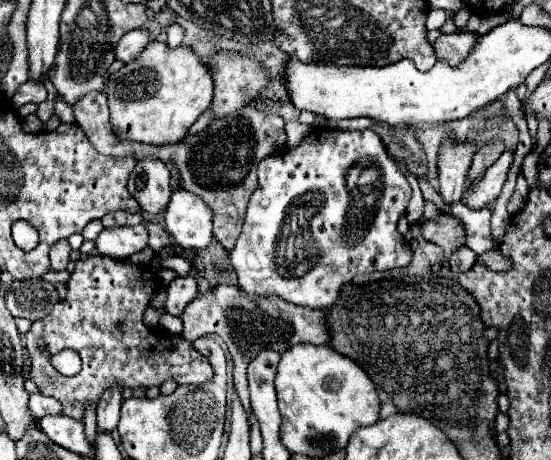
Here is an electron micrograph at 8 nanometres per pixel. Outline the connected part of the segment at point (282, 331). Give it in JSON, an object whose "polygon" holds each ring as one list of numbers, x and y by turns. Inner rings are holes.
{"polygon":[[223,283,215,285,207,293,197,293,195,301,187,305,181,319,183,319,183,339,195,341,207,333,215,333,225,343,229,343,229,353,233,357,233,363,235,367,239,367,239,369,233,369,235,389,247,413,251,407,249,385,247,385,247,365,259,351,271,349,277,353,285,353,293,345,301,345,301,343,329,345,331,341,325,309,299,307,287,301,279,301,279,297,271,297,271,295,263,295,263,297,247,295,239,287,223,285]]}

